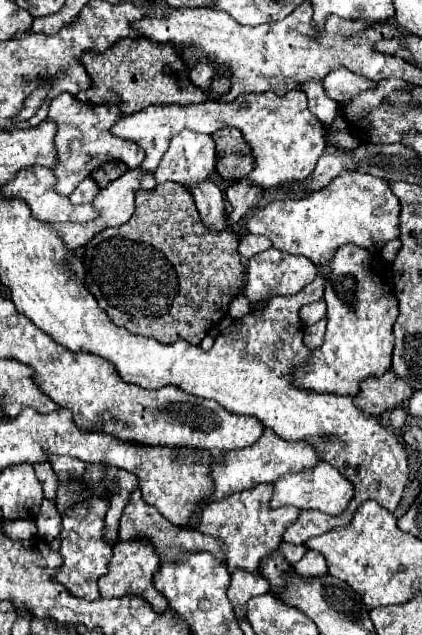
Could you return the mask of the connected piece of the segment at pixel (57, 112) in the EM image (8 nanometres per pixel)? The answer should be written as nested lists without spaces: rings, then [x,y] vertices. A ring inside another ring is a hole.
[[[62,93],[56,99],[52,99],[50,111],[48,111],[48,121],[56,123],[56,127],[58,127],[58,133],[54,139],[54,143],[56,143],[56,165],[52,167],[52,171],[56,175],[54,189],[60,195],[70,195],[82,179],[86,179],[96,167],[100,167],[108,161],[122,161],[130,169],[140,167],[140,163],[144,159],[144,151],[136,143],[116,139],[110,133],[110,127],[120,117],[122,117],[122,113],[118,111],[116,105],[92,107],[90,103],[80,103],[70,93]]]

